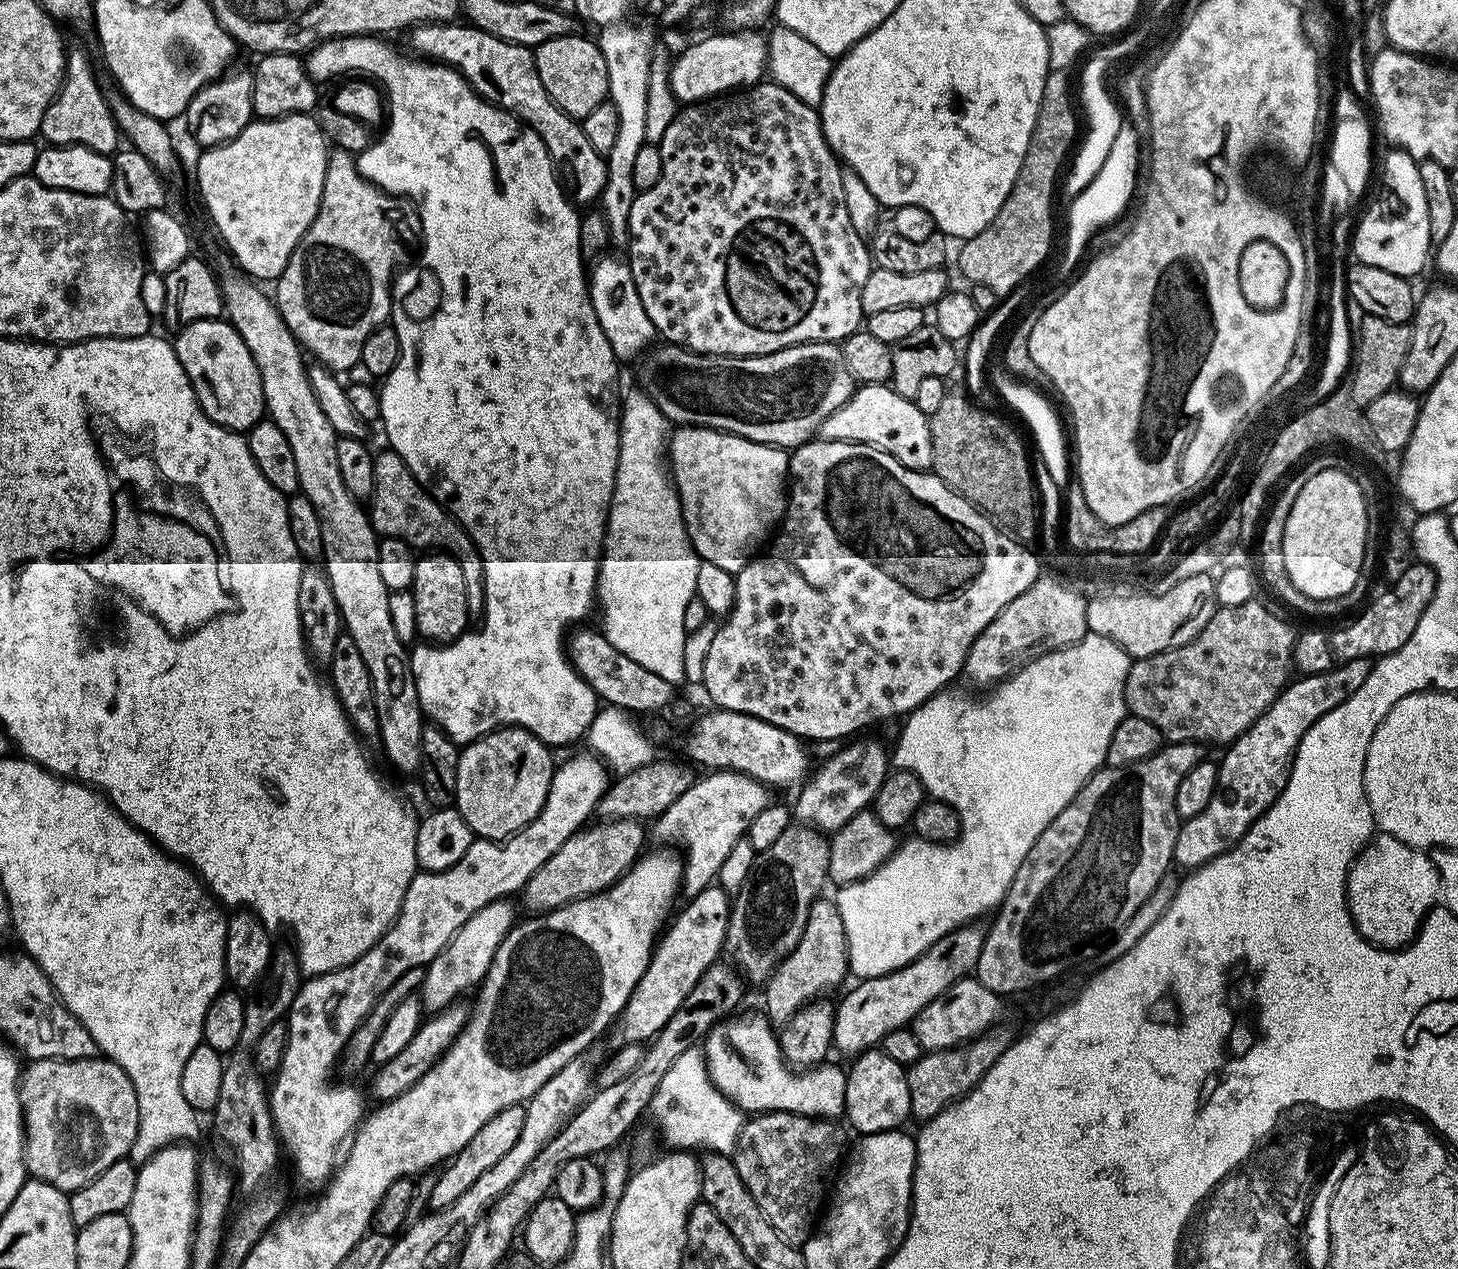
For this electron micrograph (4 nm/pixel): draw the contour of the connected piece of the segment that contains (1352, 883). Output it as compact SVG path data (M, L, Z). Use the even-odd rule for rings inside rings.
M1383 833L1369 841L1347 874L1347 904L1352 921L1367 941L1389 950L1403 947L1416 936L1441 894L1440 872L1431 857Z

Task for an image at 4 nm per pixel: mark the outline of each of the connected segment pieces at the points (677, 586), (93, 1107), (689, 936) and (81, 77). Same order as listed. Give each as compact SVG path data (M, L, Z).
M635 390L636 392L623 393L622 403L620 404L620 445L618 446L618 462L616 463L616 481L612 491L612 504L608 508L608 524L604 528L604 550L600 557L600 573L596 579L596 599L598 601L598 612L604 619L602 631L610 643L626 658L634 658L638 666L646 666L658 678L666 678L674 686L680 686L685 683L686 662L684 661L684 638L685 630L683 623L685 621L686 606L689 605L692 597L696 595L696 583L698 582L698 566L701 559L692 549L692 541L688 538L688 525L684 523L682 506L680 505L680 495L676 493L676 485L670 475L669 465L666 463L666 449L670 444L670 421L658 410L658 406L652 401L647 392Z
M33 1060L23 1069L19 1085L20 1105L24 1108L24 1163L27 1173L33 1179L50 1182L56 1189L71 1194L93 1181L107 1166L112 1166L116 1160L125 1159L131 1153L134 1138L138 1134L138 1094L134 1094L134 1086L126 1070L119 1068L113 1060Z
M709 886L687 901L684 909L671 917L653 951L648 969L642 974L632 997L621 1010L611 1029L613 1045L639 1044L651 1041L674 1018L674 1010L686 1002L686 994L698 986L698 978L710 965L721 959L724 935L732 913L729 893L719 886Z
M80 48L65 55L64 80L50 106L46 106L46 114L42 114L38 136L48 146L86 146L103 156L112 156L121 147L122 133L112 117L109 97L104 97L92 73L91 58Z

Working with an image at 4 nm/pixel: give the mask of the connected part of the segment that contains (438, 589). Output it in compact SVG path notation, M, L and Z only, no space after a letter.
M439 550L421 555L414 566L414 578L410 589L414 598L414 622L416 631L425 641L437 646L457 640L469 631L470 613L466 602L466 578L462 578L462 566L453 556Z

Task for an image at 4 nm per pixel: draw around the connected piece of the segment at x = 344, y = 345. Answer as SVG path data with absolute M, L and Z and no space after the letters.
M337 147L329 151L328 161L326 162L326 182L322 186L322 202L310 230L298 242L294 254L290 254L290 262L286 262L286 270L280 275L280 279L275 281L276 296L274 292L274 303L280 309L280 316L286 322L286 326L296 335L297 340L309 353L316 355L315 359L326 368L331 368L337 374L344 374L347 368L356 368L360 362L362 346L366 338L375 328L381 327L391 317L392 314L392 285L394 283L394 273L396 268L396 228L392 225L395 218L397 197L383 192L375 184L371 184L362 173L356 169L356 156L346 149Z

